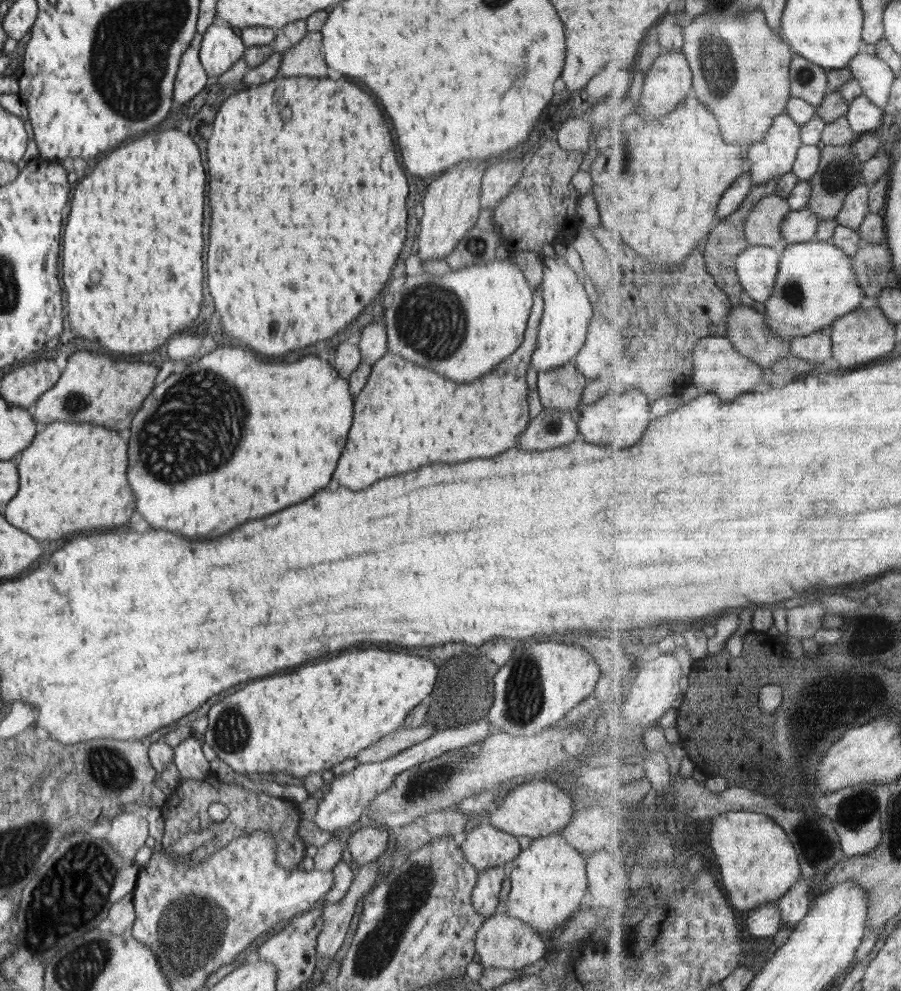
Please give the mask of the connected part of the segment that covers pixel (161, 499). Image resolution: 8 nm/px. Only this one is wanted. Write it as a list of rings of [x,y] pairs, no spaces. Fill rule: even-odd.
[[[220,348],[192,362],[184,372],[172,374],[170,378],[166,378],[150,392],[150,396],[144,400],[142,408],[136,412],[132,420],[132,438],[128,444],[128,482],[132,486],[135,498],[135,510],[150,524],[151,529],[180,532],[180,536],[184,534],[188,538],[220,538],[242,522],[248,522],[252,518],[262,518],[266,514],[274,514],[286,506],[292,506],[294,502],[302,502],[310,498],[312,494],[328,486],[328,482],[332,480],[336,462],[344,450],[346,436],[352,424],[354,396],[348,390],[348,382],[340,378],[338,372],[328,362],[322,362],[316,355],[306,356],[302,362],[294,362],[294,364],[266,364],[266,362],[260,362],[254,354],[242,352],[238,348],[232,348],[232,352],[226,352],[226,354],[232,354],[232,360],[228,358],[226,364],[224,364],[224,348]],[[206,406],[210,406],[208,410],[208,426],[212,428],[210,434],[206,434]]]

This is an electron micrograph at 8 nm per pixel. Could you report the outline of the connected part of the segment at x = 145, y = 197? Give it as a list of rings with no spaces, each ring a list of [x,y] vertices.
[[[165,128],[164,132],[158,132],[156,136],[149,133],[143,134],[134,138],[126,146],[120,146],[118,150],[110,152],[104,160],[98,162],[91,174],[78,183],[70,202],[70,215],[64,228],[64,244],[62,244],[62,282],[66,290],[66,302],[68,302],[68,320],[72,322],[72,328],[78,334],[86,336],[88,340],[96,340],[100,346],[112,352],[136,354],[136,352],[150,352],[162,346],[172,334],[182,332],[198,318],[200,304],[202,304],[202,290],[204,290],[204,284],[202,284],[204,280],[204,260],[202,260],[204,190],[206,190],[206,170],[202,166],[202,154],[198,152],[198,146],[180,129],[168,128]]]

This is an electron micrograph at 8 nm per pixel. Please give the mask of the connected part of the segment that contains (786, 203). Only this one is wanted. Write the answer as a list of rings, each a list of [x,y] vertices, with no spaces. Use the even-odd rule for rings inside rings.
[[[778,193],[763,198],[752,211],[748,221],[748,238],[753,245],[788,247],[783,235],[783,222],[793,211],[788,197]]]

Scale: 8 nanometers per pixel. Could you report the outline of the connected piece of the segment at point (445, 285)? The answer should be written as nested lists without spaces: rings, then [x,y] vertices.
[[[495,258],[493,261],[462,267],[444,275],[421,272],[415,276],[406,276],[406,284],[394,292],[392,304],[384,308],[383,321],[387,330],[387,350],[414,364],[430,366],[430,368],[434,366],[436,372],[456,382],[468,382],[480,378],[516,352],[524,342],[534,290],[528,285],[522,271],[520,258],[512,260]]]

